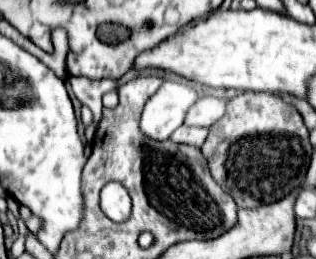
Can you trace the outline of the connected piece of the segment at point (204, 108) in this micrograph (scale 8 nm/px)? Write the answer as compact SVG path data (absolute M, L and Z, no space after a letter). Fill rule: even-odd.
M203 96L197 100L197 104L189 110L185 124L189 126L205 126L209 128L215 124L221 116L223 110L227 110L227 100L225 98L215 98L215 96Z

